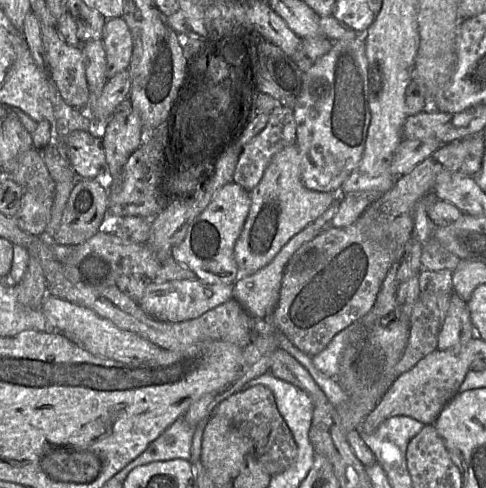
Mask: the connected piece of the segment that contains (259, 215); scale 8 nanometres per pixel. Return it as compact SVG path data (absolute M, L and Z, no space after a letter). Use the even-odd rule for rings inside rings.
M296 144L284 148L272 158L260 182L250 191L250 210L234 247L239 277L249 276L267 266L296 234L334 203L336 192L315 192L304 186L300 163Z

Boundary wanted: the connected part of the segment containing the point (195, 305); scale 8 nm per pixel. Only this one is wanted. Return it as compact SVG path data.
M199 279L147 281L138 305L151 317L170 323L183 322L200 317L205 312L233 298L233 284L207 284Z

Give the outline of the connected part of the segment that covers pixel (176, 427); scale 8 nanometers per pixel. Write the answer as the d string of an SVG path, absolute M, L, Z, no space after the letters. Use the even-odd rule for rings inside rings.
M181 417L177 419L160 437L131 462L131 471L141 465L154 461L185 459L190 461L194 428Z

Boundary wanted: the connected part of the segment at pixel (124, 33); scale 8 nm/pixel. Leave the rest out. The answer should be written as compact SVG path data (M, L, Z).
M122 17L107 19L102 41L106 53L106 76L110 79L129 68L133 51L132 35Z

